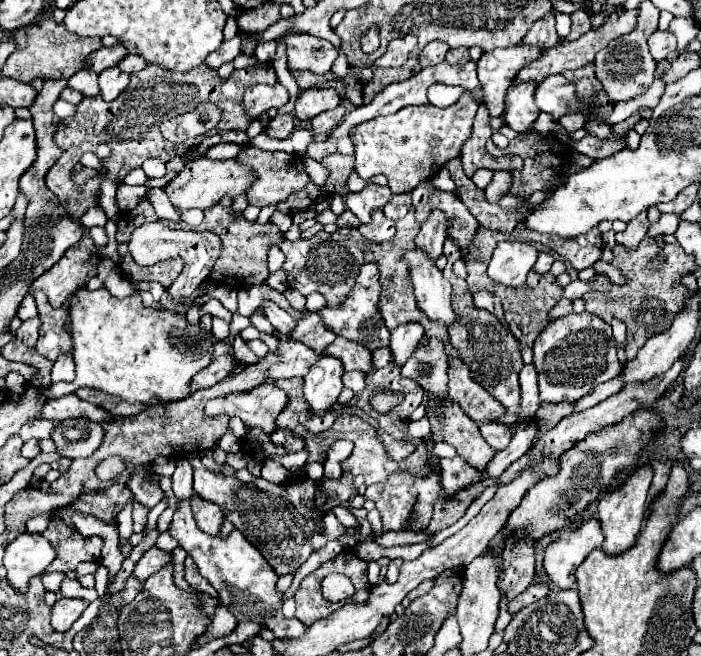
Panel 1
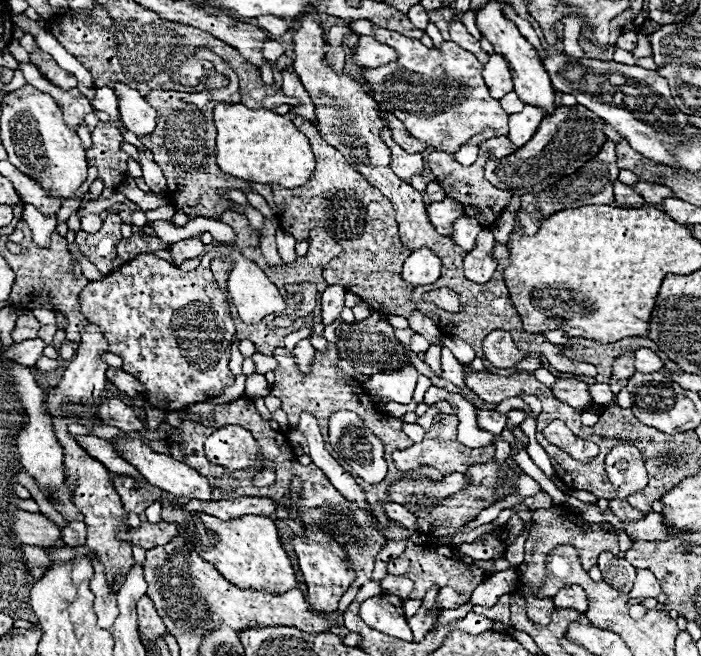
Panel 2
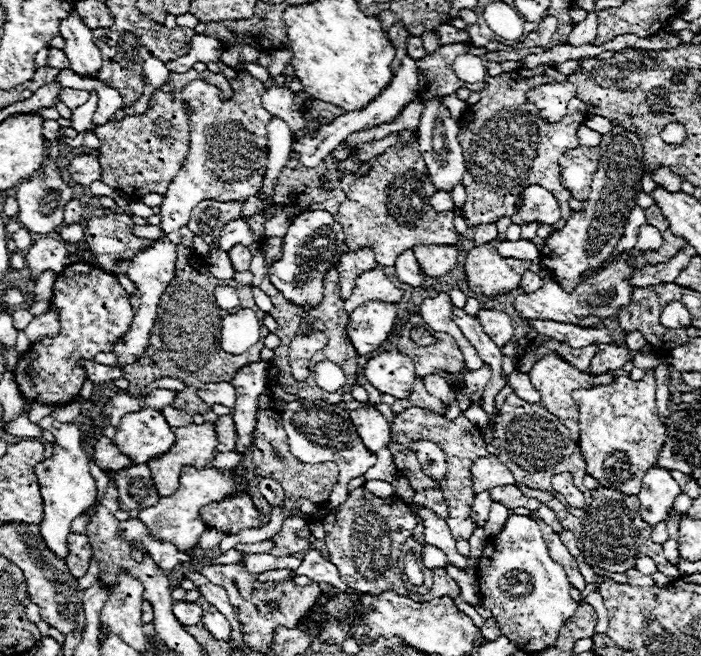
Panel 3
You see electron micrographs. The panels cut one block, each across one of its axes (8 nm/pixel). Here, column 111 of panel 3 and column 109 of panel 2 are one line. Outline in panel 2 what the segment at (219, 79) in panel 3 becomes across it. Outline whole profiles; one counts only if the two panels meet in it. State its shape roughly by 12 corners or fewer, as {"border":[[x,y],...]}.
{"border":[[98,122],[88,164],[98,166],[104,186],[126,178],[128,156],[116,122]]}

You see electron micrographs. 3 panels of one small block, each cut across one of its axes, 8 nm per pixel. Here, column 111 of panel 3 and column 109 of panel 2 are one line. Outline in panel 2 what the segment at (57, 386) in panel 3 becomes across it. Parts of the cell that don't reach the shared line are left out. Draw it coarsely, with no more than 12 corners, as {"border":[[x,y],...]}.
{"border":[[140,254],[80,292],[164,412],[234,384],[212,276]]}

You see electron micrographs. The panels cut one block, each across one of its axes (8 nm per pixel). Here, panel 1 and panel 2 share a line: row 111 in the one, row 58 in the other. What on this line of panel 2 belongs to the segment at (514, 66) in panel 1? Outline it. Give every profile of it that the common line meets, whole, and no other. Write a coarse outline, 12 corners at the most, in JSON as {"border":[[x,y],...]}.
{"border":[[490,54],[484,80],[496,100],[512,92],[512,74]]}

